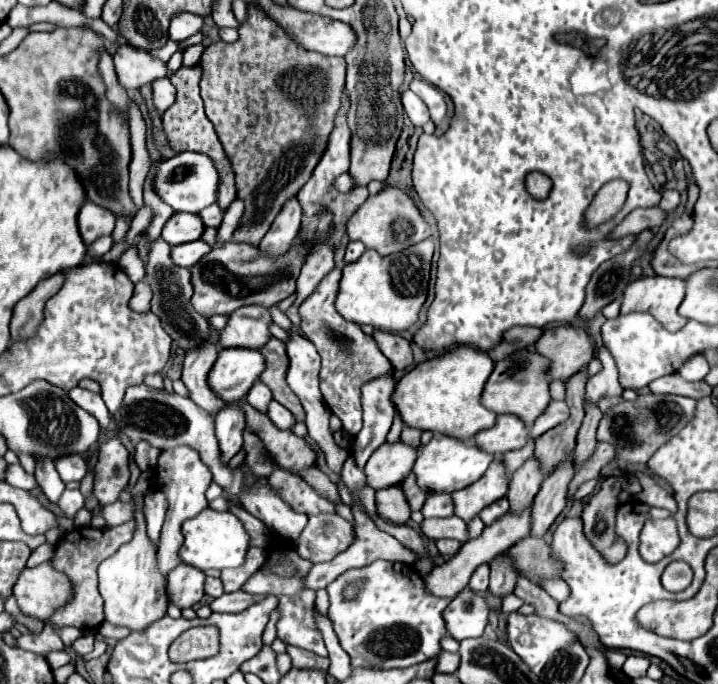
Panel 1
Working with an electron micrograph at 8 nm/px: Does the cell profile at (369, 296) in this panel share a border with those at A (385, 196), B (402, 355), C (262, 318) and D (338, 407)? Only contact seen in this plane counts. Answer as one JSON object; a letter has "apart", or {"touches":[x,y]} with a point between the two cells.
{"A":{"touches":[398,251]},"B":{"touches":[387,331]},"C":"apart","D":{"touches":[335,306]}}

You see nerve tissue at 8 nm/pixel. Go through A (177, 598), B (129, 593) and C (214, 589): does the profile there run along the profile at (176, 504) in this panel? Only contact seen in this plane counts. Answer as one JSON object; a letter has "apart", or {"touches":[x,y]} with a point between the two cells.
{"A":{"touches":[173,568]},"B":{"touches":[158,563]},"C":"apart"}

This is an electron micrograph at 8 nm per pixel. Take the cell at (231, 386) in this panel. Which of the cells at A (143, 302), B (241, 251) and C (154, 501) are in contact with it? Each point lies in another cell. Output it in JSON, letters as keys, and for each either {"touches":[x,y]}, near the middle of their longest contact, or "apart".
{"A":"apart","B":"apart","C":"apart"}

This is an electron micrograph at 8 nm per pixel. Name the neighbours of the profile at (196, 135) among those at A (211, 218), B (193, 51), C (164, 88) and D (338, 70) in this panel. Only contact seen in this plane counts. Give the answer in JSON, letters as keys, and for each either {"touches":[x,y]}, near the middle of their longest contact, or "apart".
{"A":{"touches":[220,207]},"B":{"touches":[189,66]},"C":{"touches":[175,94]},"D":{"touches":[215,130]}}

